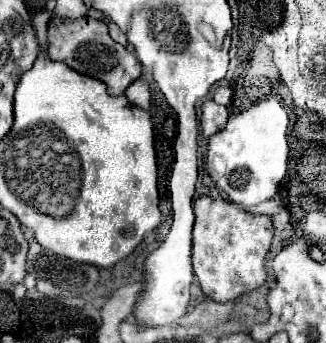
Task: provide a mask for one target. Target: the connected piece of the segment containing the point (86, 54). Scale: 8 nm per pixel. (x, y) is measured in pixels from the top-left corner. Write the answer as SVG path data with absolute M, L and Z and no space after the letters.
M81 17L81 19L53 19L49 23L49 57L53 61L63 61L69 67L73 67L75 71L95 77L99 81L103 81L107 85L107 93L109 95L123 95L123 91L141 77L143 65L135 59L135 55L115 43L109 37L107 25L89 19L89 17Z

